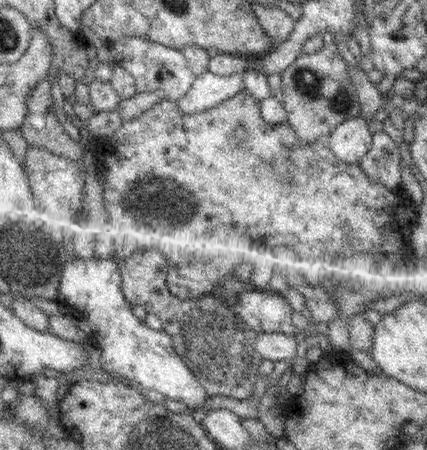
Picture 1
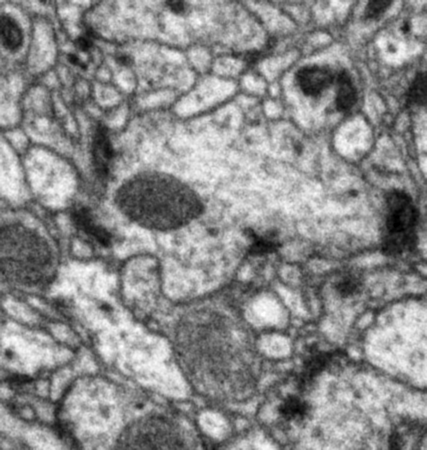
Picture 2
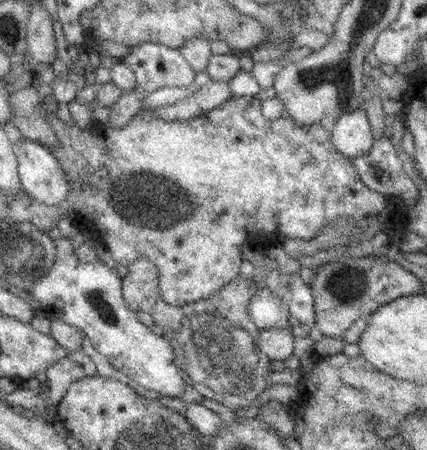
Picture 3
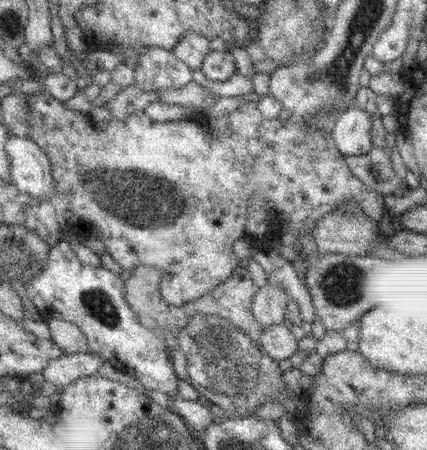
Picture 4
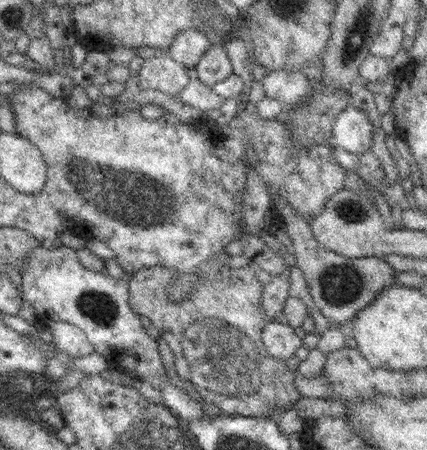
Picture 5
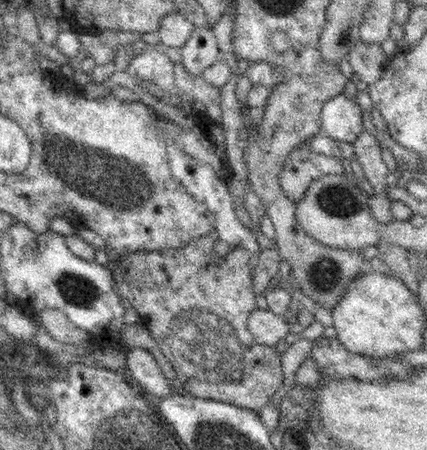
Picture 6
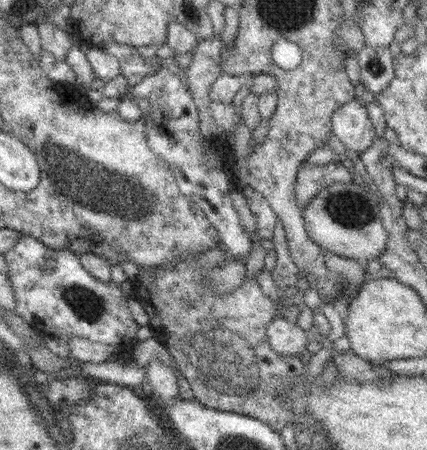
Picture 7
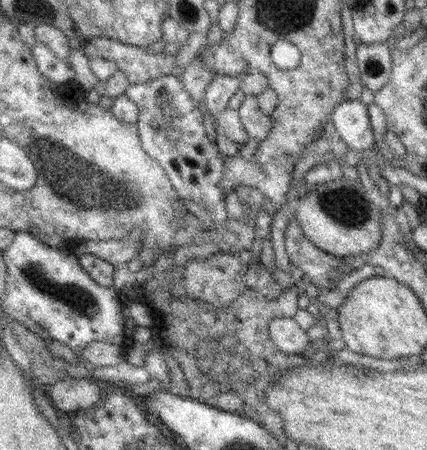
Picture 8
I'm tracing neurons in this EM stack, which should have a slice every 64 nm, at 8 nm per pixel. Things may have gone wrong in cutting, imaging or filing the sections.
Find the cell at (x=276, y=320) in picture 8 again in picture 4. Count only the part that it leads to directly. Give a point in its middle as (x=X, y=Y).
(x=279, y=343)

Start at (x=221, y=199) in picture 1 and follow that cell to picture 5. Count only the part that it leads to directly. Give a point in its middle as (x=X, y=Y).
(x=126, y=180)

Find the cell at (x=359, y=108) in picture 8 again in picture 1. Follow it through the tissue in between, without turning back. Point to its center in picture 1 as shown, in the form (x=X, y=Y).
(x=350, y=142)

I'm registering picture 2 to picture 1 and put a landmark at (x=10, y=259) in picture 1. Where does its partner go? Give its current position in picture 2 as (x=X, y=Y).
(x=6, y=259)

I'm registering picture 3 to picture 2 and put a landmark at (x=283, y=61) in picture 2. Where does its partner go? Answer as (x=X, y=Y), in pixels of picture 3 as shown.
(x=283, y=61)

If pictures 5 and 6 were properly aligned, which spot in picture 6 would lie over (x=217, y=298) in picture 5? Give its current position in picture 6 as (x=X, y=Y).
(x=202, y=285)

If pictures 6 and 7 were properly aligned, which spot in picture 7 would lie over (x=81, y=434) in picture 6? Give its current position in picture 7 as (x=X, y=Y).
(x=100, y=449)

